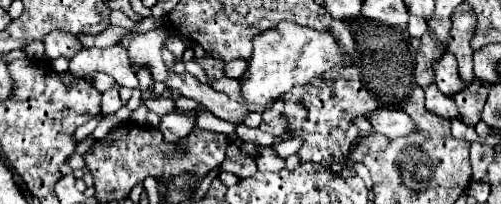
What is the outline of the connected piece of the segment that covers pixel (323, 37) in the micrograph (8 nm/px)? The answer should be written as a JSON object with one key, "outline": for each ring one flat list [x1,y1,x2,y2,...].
{"outline":[[288,21,252,37,252,45,254,51,246,69,248,77,240,79,240,95,246,103,254,105,264,105,268,99,278,99,284,91,290,91,296,85,306,85,310,79,342,63,340,47,330,33,314,31]]}

